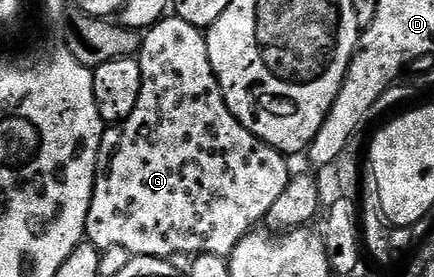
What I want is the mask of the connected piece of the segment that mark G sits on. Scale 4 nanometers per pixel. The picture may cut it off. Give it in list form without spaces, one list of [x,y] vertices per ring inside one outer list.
[[[175,16],[161,18],[155,26],[148,27],[138,61],[142,68],[142,92],[138,92],[138,104],[134,104],[134,112],[130,112],[130,116],[125,122],[109,125],[105,129],[104,139],[100,145],[100,155],[96,161],[96,183],[84,229],[87,241],[101,252],[121,246],[134,256],[154,256],[155,258],[172,260],[175,259],[175,254],[188,254],[187,256],[213,254],[219,258],[227,259],[228,255],[234,252],[236,245],[251,230],[257,229],[267,219],[270,208],[274,208],[278,196],[282,196],[282,192],[286,192],[290,181],[289,159],[281,151],[275,150],[273,146],[267,146],[258,136],[251,134],[236,119],[234,112],[230,112],[220,87],[220,81],[216,79],[216,73],[210,64],[208,40],[201,27]]]

